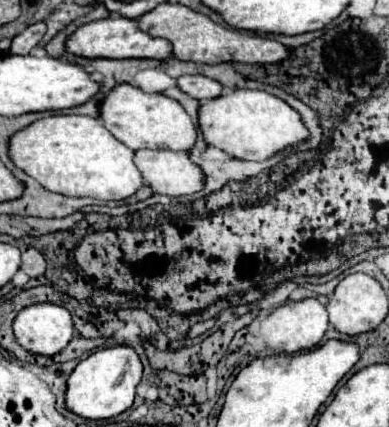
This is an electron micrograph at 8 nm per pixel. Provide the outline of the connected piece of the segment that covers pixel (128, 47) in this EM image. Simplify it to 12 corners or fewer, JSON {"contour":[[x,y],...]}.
{"contour":[[135,20],[79,26],[65,50],[81,58],[167,60],[171,44]]}

